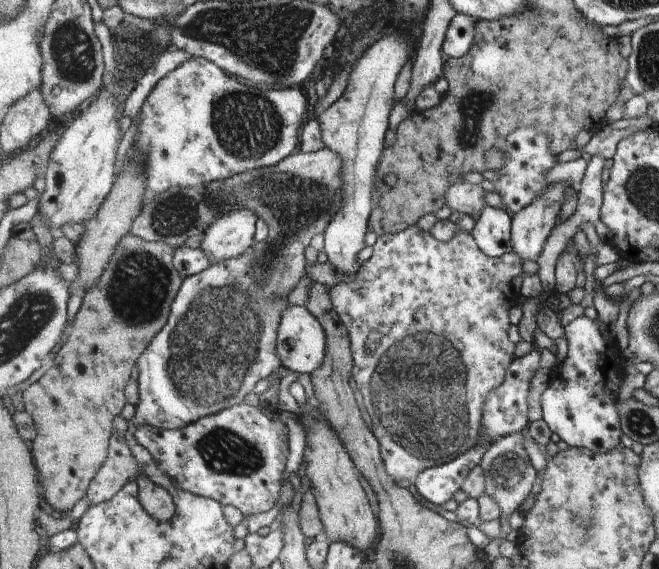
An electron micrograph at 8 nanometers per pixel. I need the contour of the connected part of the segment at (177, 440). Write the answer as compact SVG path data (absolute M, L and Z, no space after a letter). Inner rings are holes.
M241 403L178 429L158 429L143 425L137 429L136 437L155 457L158 468L167 473L179 489L218 500L224 507L236 506L243 511L246 518L251 514L269 512L277 506L281 496L283 472L287 468L289 458L285 424L277 418L272 420L259 409L258 406Z

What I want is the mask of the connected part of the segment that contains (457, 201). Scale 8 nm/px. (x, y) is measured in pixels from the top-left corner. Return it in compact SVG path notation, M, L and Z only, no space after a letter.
M463 180L447 188L448 206L476 219L487 207L487 192L483 186Z

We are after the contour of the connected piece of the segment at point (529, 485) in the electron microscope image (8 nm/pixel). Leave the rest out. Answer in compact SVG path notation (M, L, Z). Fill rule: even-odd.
M521 431L497 439L486 452L480 464L486 474L487 494L491 495L502 506L504 517L515 512L531 494L537 478L537 470L533 468L531 456L525 450L525 436Z

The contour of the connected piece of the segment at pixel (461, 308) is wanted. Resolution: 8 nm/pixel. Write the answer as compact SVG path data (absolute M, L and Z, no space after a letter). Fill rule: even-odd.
M415 224L400 233L384 234L377 238L373 245L374 251L356 278L348 282L341 282L330 288L331 305L339 313L340 319L345 323L352 342L354 359L353 380L356 391L363 397L367 409L371 414L372 430L379 439L382 448L382 457L386 464L387 472L394 478L395 482L409 480L412 483L421 472L435 465L442 465L454 458L465 454L471 447L482 439L482 410L488 396L502 385L507 370L515 358L515 343L509 338L509 312L517 305L519 300L512 291L513 280L523 275L523 259L511 251L503 256L490 257L478 245L478 240L472 233L458 230L458 233L448 241L438 241L431 231L423 230ZM376 330L380 334L377 348L370 352L367 349L367 338Z

